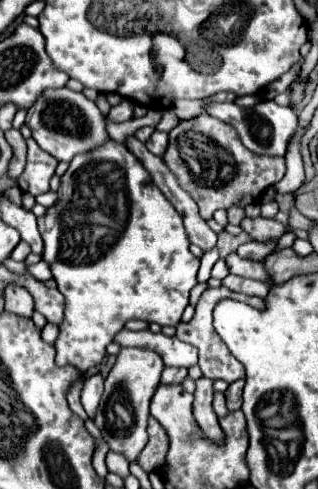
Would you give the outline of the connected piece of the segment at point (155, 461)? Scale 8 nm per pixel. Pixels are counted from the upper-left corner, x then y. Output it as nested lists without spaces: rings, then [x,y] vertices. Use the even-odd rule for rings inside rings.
[[[150,418],[148,420],[148,444],[146,448],[142,450],[142,456],[138,458],[138,464],[146,470],[146,472],[152,472],[152,470],[160,470],[166,462],[166,452],[168,452],[168,436],[166,432],[162,432],[162,426]]]

